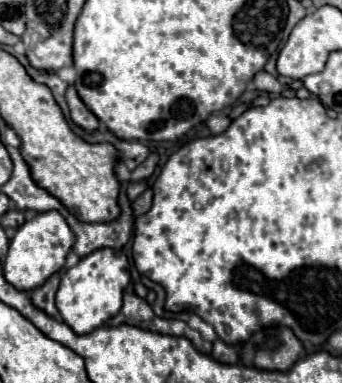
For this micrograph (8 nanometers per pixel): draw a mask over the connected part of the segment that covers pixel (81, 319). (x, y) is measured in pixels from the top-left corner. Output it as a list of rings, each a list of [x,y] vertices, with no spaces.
[[[98,249],[88,257],[82,257],[78,265],[66,269],[60,287],[56,291],[56,307],[62,321],[78,335],[86,335],[102,327],[122,307],[122,293],[130,281],[130,263],[122,251]]]

